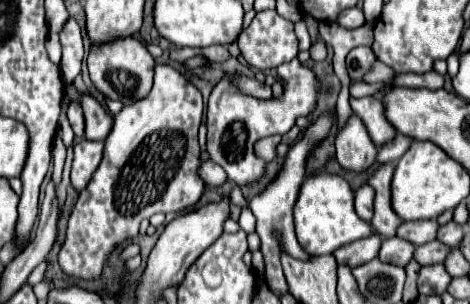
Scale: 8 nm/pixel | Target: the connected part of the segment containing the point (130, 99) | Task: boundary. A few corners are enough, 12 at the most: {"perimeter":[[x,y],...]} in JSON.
{"perimeter":[[133,37],[91,47],[87,67],[109,99],[151,91],[155,61]]}

